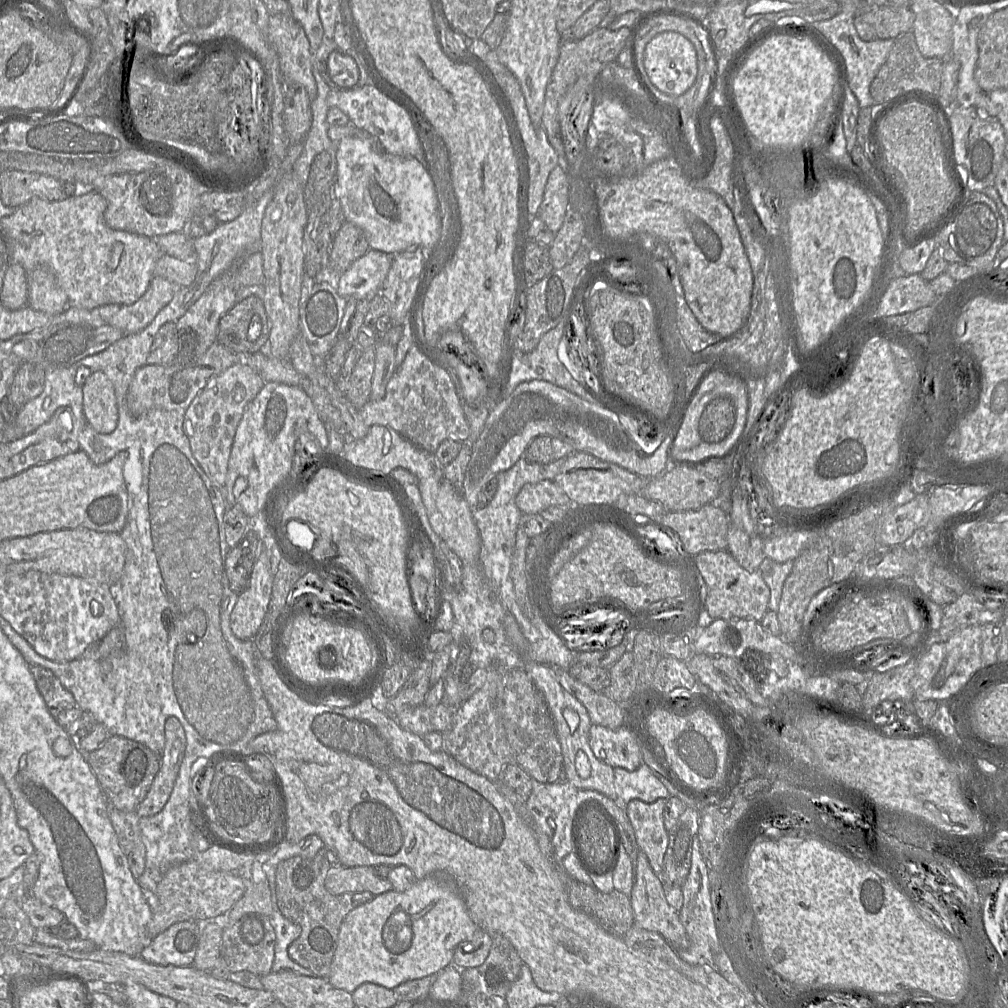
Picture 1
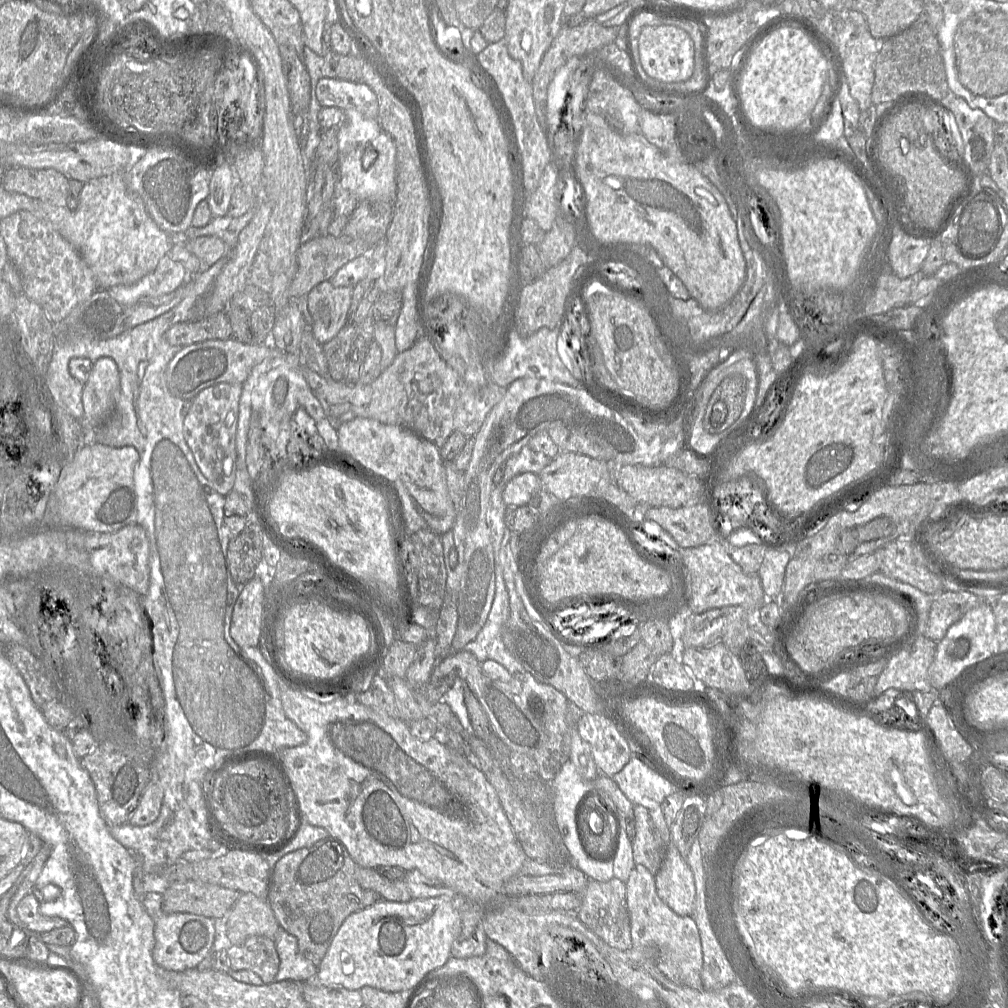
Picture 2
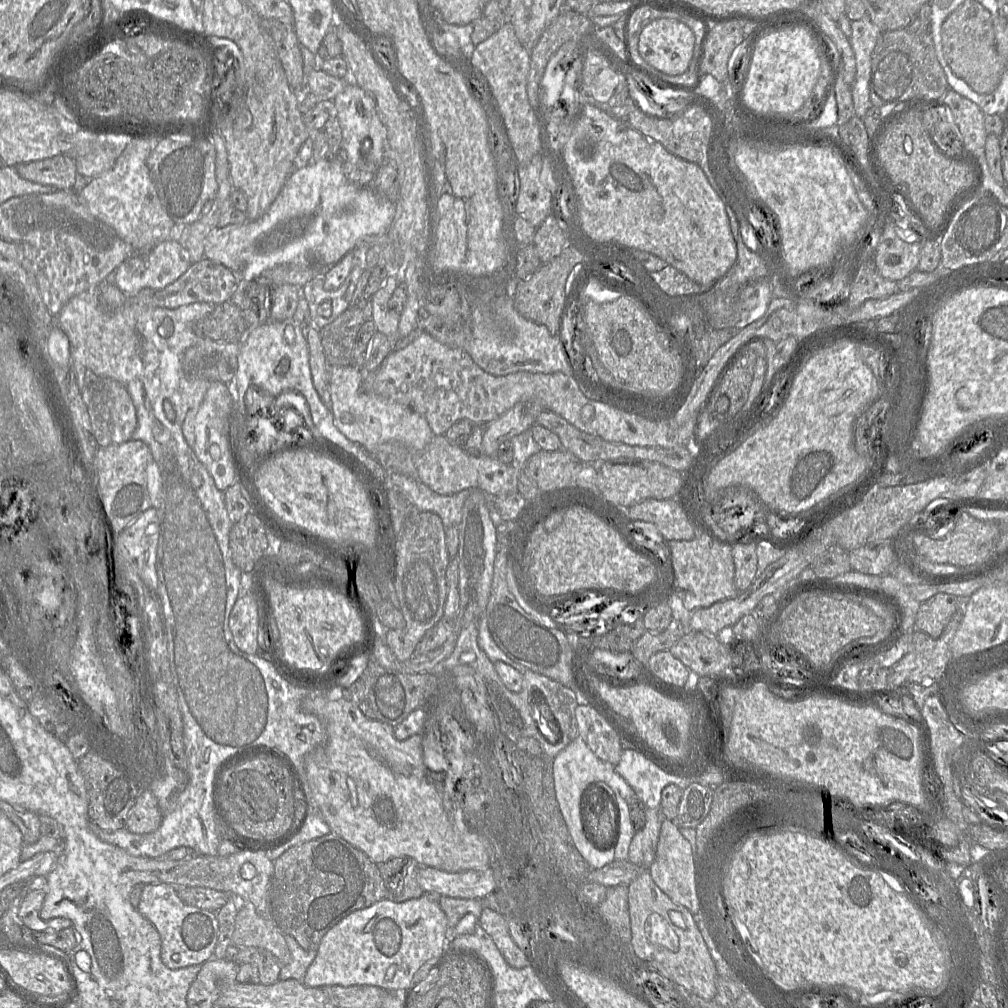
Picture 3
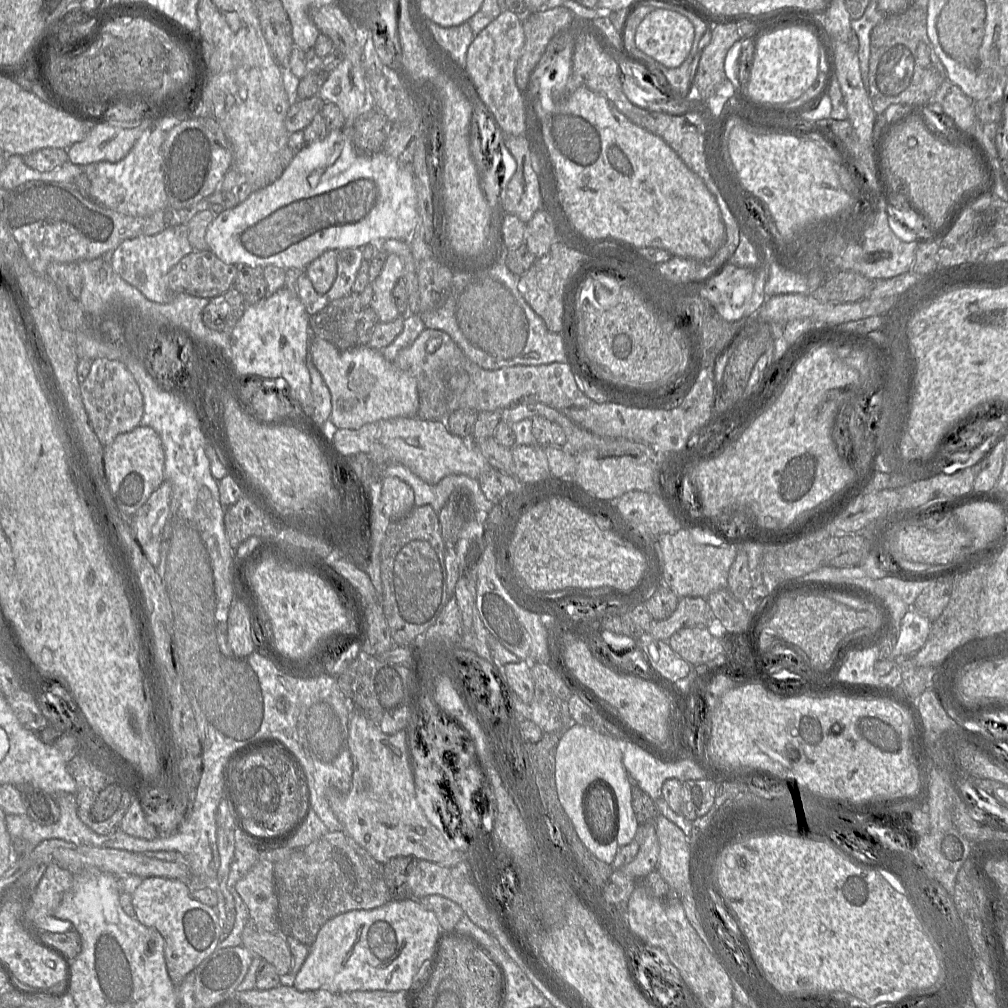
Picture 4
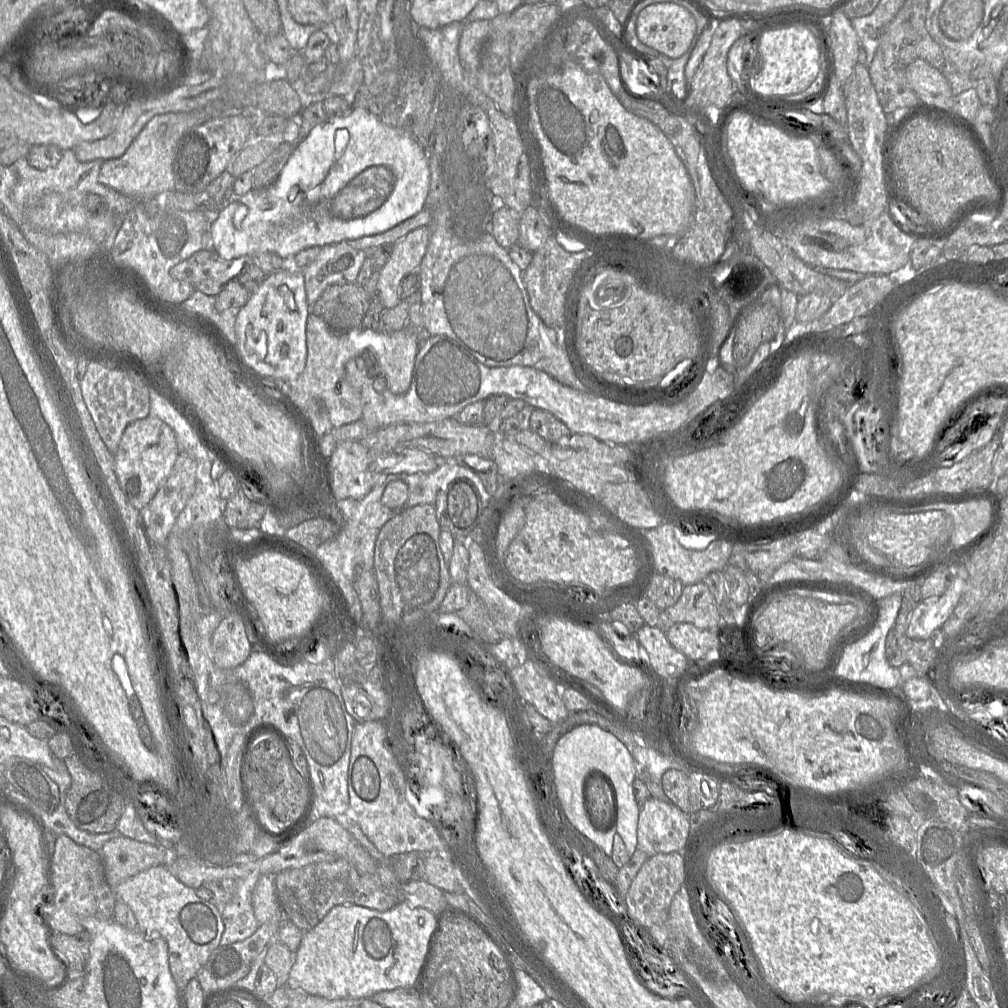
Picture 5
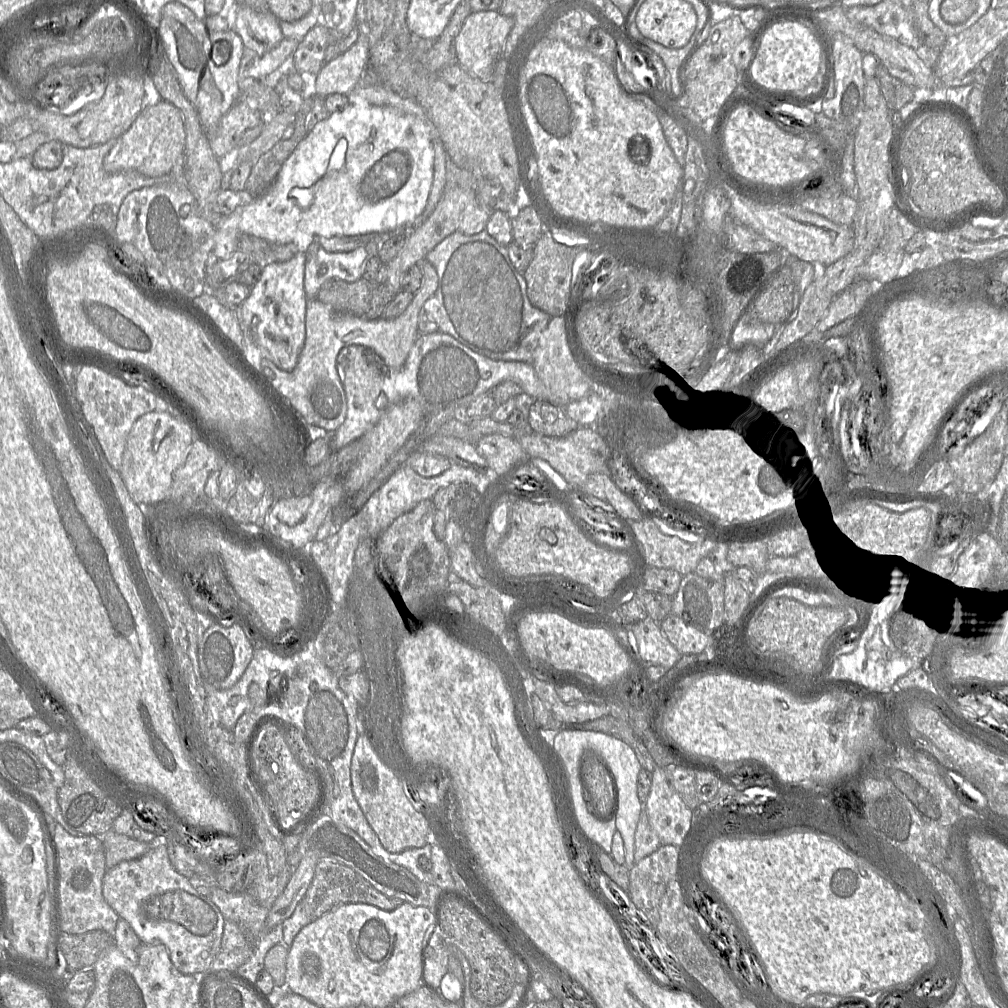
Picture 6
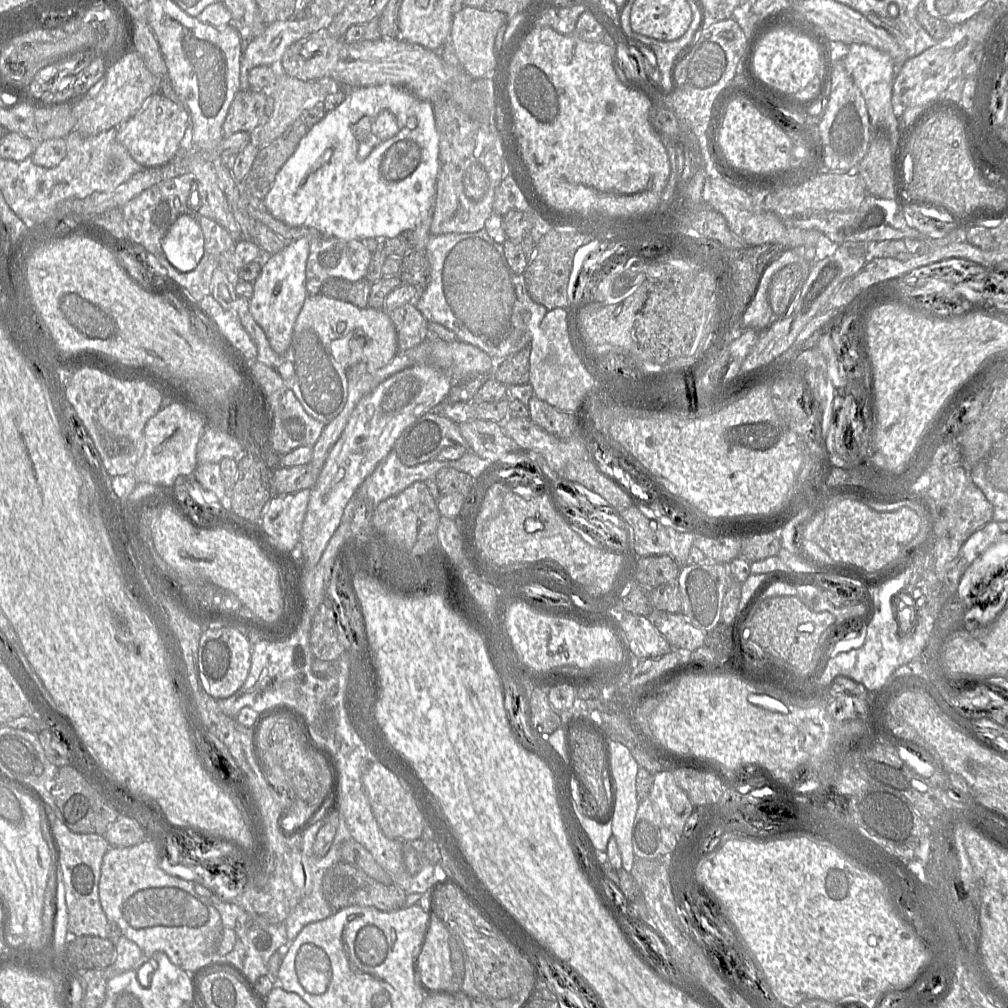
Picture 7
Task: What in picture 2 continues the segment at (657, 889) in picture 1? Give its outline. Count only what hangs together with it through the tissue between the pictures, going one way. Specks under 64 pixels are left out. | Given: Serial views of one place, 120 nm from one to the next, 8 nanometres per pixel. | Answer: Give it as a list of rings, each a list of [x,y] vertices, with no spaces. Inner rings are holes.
[[[636,864],[632,870],[626,882],[626,893],[633,948],[654,949],[657,967],[672,982],[704,990],[701,979],[702,946],[693,918],[677,914],[659,897],[655,875],[642,864]]]

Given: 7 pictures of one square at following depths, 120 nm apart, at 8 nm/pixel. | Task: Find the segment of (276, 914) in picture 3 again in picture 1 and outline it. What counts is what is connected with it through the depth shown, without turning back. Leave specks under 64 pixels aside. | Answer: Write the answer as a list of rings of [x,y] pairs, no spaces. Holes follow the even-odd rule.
[[[323,847],[312,858],[294,856],[278,864],[275,896],[284,917],[301,927],[301,935],[289,946],[288,954],[300,966],[312,971],[316,977],[328,978],[337,948],[340,926],[347,914],[356,907],[373,900],[370,892],[330,894],[325,888],[329,870],[339,866],[336,854]]]

